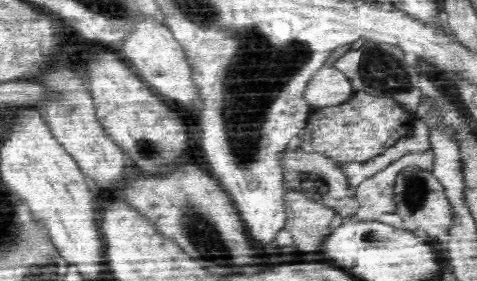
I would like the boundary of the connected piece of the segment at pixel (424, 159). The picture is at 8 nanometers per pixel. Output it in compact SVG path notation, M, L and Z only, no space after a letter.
M431 149L425 152L412 152L401 156L373 176L366 178L355 189L354 197L358 209L354 212L354 221L377 221L381 214L396 212L394 184L396 176L405 167L416 166L429 171L433 168L434 154Z

